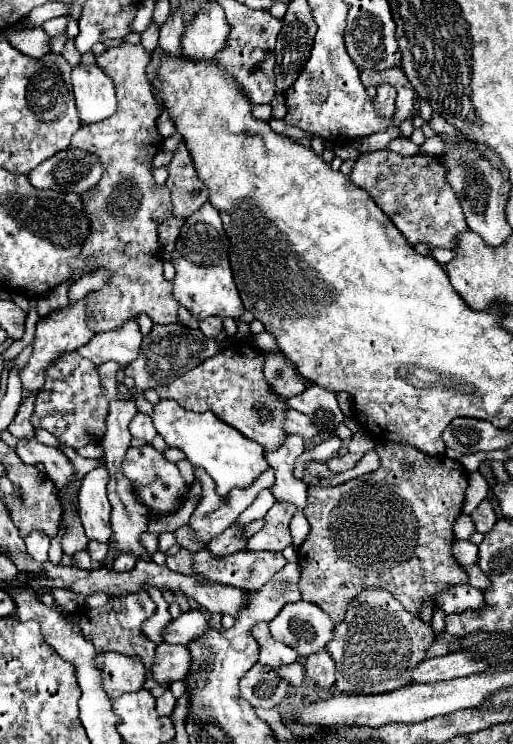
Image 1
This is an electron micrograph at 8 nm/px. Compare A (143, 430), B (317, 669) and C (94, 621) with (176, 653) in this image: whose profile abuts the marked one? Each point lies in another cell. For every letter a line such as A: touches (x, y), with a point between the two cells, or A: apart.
A: apart
B: apart
C: touches (152, 668)

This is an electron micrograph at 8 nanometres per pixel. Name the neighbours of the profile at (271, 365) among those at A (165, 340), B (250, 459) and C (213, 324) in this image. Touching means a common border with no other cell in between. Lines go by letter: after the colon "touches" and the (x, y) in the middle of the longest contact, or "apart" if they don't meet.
A: apart
B: apart
C: apart

